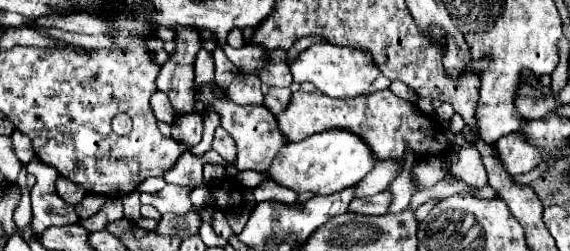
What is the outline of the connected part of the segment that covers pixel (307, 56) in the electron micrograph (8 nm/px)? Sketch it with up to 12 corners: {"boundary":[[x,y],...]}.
{"boundary":[[311,45],[289,63],[295,83],[329,97],[369,95],[391,81],[369,53]]}

